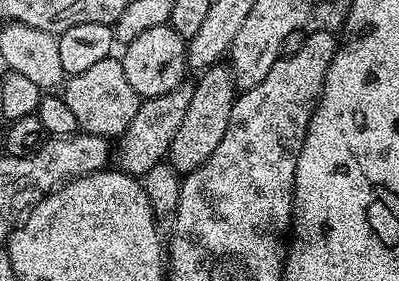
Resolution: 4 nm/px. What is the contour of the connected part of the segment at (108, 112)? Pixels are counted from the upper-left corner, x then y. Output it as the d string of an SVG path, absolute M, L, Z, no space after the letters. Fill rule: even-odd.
M113 56L103 58L103 62L95 62L95 66L83 70L83 74L68 77L63 84L63 95L67 107L75 113L78 129L106 138L121 137L127 126L131 126L142 102L131 82L127 82L120 59Z

